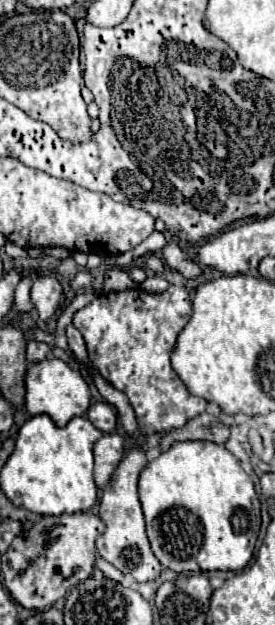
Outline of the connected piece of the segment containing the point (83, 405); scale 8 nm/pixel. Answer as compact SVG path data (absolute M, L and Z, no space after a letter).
M47 358L45 362L31 364L29 378L25 380L25 390L27 412L33 416L47 414L59 428L63 428L75 416L85 416L91 406L91 392L83 376L59 358Z

